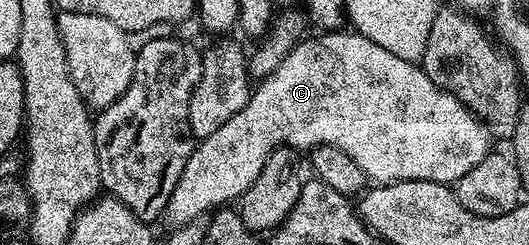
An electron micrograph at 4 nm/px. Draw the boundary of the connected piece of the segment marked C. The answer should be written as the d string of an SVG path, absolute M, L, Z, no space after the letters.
M348 29L329 30L327 33L316 33L313 39L311 37L301 39L296 48L282 61L282 65L278 65L278 69L274 69L274 73L270 73L265 79L259 80L255 84L254 90L249 94L243 109L234 113L234 117L230 117L230 121L226 121L226 125L222 125L222 129L210 133L210 137L199 140L193 146L190 157L182 169L182 177L178 177L178 185L174 185L174 193L170 193L166 219L169 219L172 225L191 224L196 221L192 219L198 218L199 215L206 214L205 216L207 216L213 209L220 209L231 204L228 203L231 199L233 201L239 200L254 185L254 181L262 173L267 159L279 147L293 148L297 152L304 153L315 147L336 146L343 153L352 157L364 170L367 178L376 185L410 181L411 179L454 185L459 179L466 177L466 173L470 173L470 169L474 169L474 165L478 165L478 161L482 161L490 154L493 150L492 142L494 142L492 132L465 103L458 101L458 97L454 97L450 92L436 87L434 81L430 81L430 77L426 77L423 66L396 57L389 50L382 49L381 45L376 45L374 41L368 40L364 35L346 30Z

